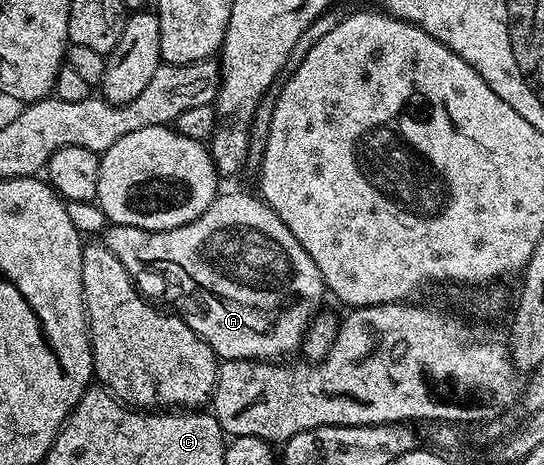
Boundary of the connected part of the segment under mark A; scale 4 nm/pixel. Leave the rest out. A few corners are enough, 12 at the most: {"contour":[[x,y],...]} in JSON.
{"contour":[[269,204],[177,229],[111,225],[223,361],[298,352],[325,284]]}

